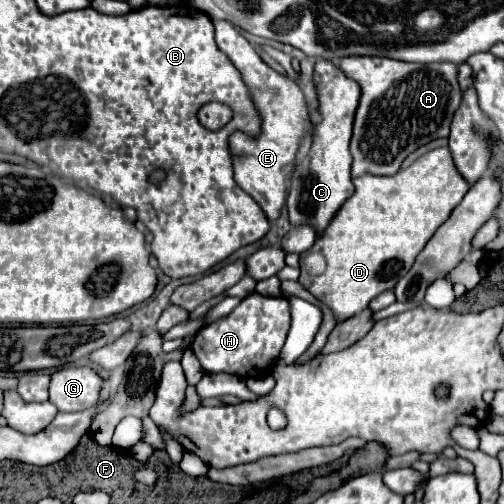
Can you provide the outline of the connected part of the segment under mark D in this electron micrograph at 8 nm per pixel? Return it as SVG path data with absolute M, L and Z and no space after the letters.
M448 146L426 152L408 168L398 170L394 176L364 174L360 178L354 178L354 186L354 196L344 202L344 206L338 210L324 234L316 238L314 248L300 255L300 282L320 302L334 310L338 322L368 308L372 298L396 286L396 282L412 268L416 256L432 238L436 228L450 216L450 212L460 204L460 200L470 188L470 184L452 166Z

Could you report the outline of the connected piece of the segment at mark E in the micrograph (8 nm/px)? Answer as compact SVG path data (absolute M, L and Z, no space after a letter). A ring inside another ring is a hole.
M216 22L214 26L218 48L240 70L244 82L252 92L254 104L260 110L260 116L264 118L262 134L258 138L250 138L244 132L234 132L230 136L230 148L234 156L234 180L260 204L268 220L274 222L286 202L286 180L294 172L296 154L302 144L302 138L310 132L310 114L306 108L306 98L292 78L272 70L268 64L262 62L250 42L238 32L238 28L234 28L230 22Z

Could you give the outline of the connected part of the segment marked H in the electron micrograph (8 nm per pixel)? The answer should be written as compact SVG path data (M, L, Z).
M262 294L246 296L230 316L198 330L192 352L206 372L224 372L238 378L260 376L276 364L290 330L290 304L286 298L270 298Z

